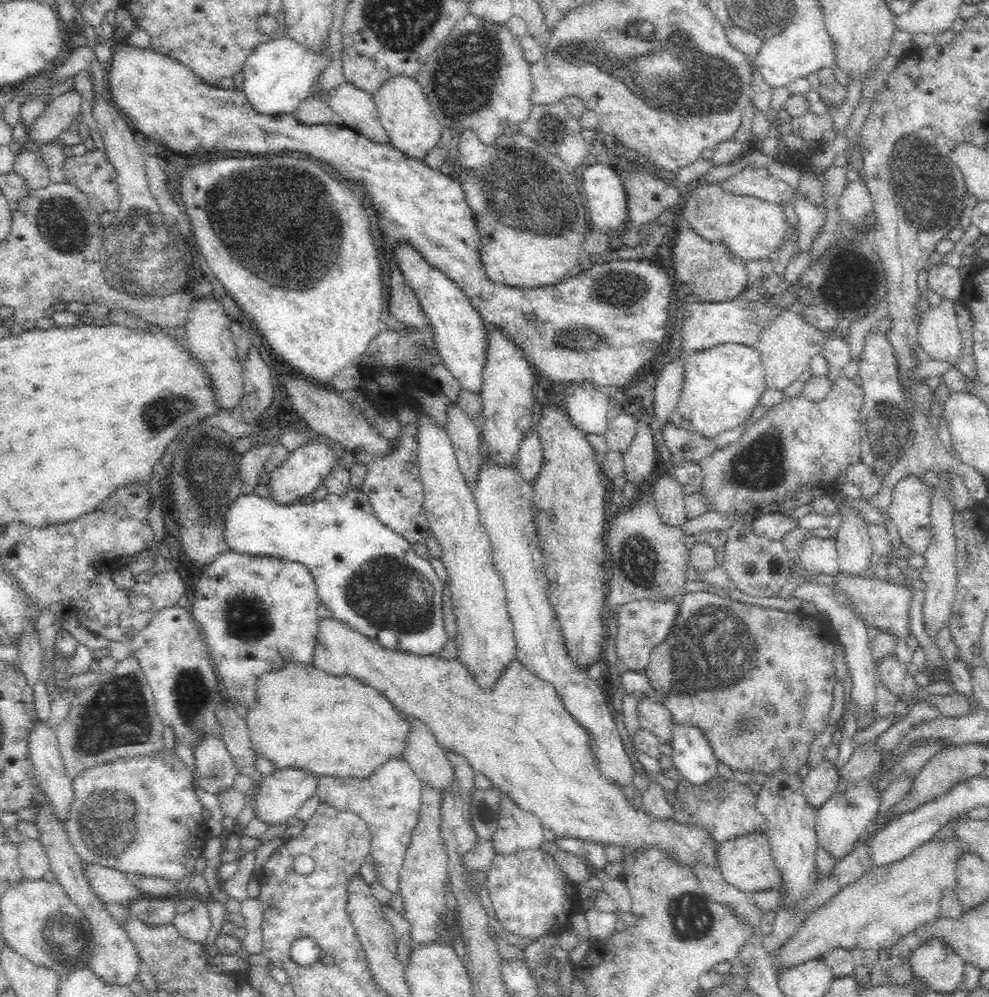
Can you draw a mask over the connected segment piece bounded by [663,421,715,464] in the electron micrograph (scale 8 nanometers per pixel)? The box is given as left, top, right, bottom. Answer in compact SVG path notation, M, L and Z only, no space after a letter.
M669 421L663 428L663 439L669 447L674 464L684 460L698 462L700 458L704 458L706 454L710 454L715 449L715 445L710 440L680 429Z

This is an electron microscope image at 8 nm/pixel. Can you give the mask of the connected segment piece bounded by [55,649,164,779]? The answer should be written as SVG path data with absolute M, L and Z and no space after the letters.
M128 649L126 658L117 661L112 672L100 672L100 677L90 686L74 691L76 696L70 711L55 731L68 778L76 778L87 769L119 757L163 748L164 723L135 650Z

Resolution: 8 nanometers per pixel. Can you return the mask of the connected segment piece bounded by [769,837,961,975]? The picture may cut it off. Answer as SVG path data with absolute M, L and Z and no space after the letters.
M953 837L926 841L922 846L915 848L902 860L893 862L890 866L876 867L863 873L856 882L845 886L828 902L811 912L799 926L794 934L789 934L778 946L770 948L770 963L777 975L796 968L803 962L822 958L826 954L848 954L854 949L870 949L879 951L894 946L904 934L916 932L920 924L926 924L938 914L940 904L940 888L954 887L954 856L961 846Z

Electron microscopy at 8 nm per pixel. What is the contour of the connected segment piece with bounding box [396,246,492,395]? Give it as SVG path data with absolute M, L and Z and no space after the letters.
M410 246L400 248L396 257L408 285L414 289L419 303L436 331L435 339L440 351L441 364L460 381L464 391L480 395L483 387L483 370L488 363L488 352L492 342L489 338L490 325L482 318L479 310L476 310L470 297L461 287L451 282L440 270L426 263Z

